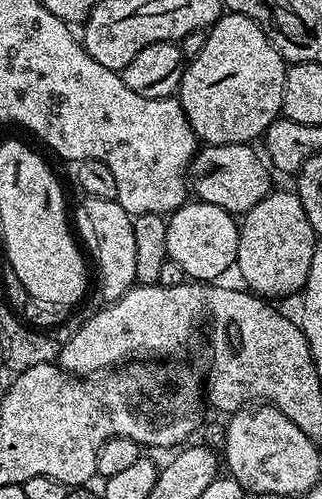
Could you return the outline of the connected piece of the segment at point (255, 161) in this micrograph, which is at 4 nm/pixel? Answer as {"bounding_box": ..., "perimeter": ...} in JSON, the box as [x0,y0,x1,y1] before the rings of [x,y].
{"bounding_box":[187,143,274,215],"perimeter":[[[249,143],[205,145],[198,148],[187,174],[192,196],[215,207],[223,207],[223,211],[234,215],[244,215],[251,211],[251,207],[255,207],[255,203],[262,201],[274,188],[273,181],[269,178],[270,166],[263,160],[262,154],[257,154],[253,148]]]}

